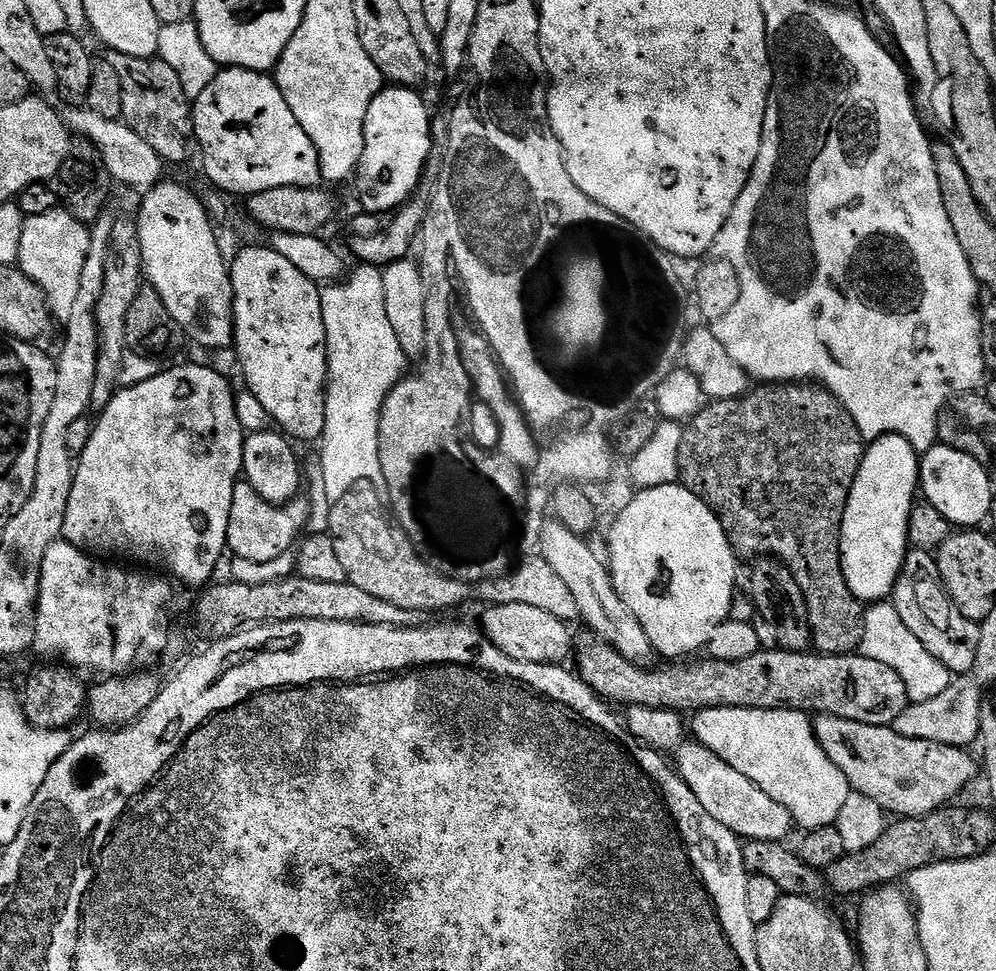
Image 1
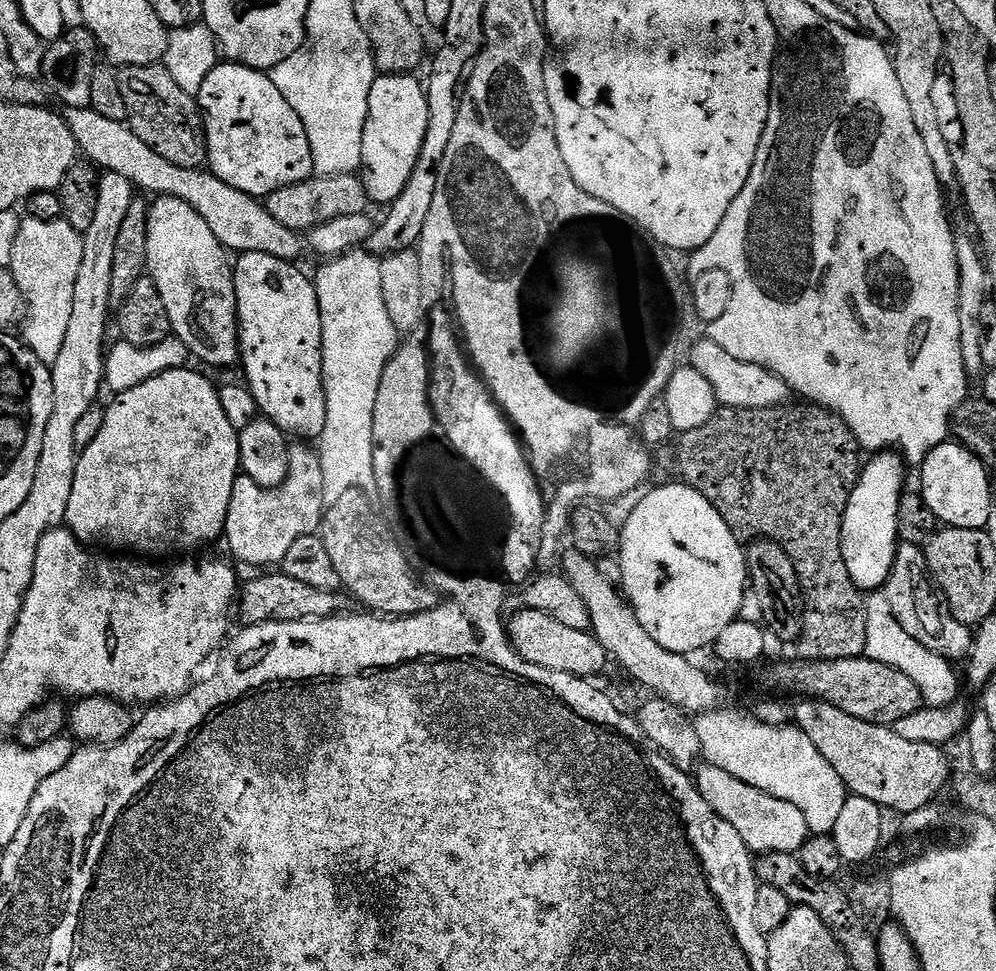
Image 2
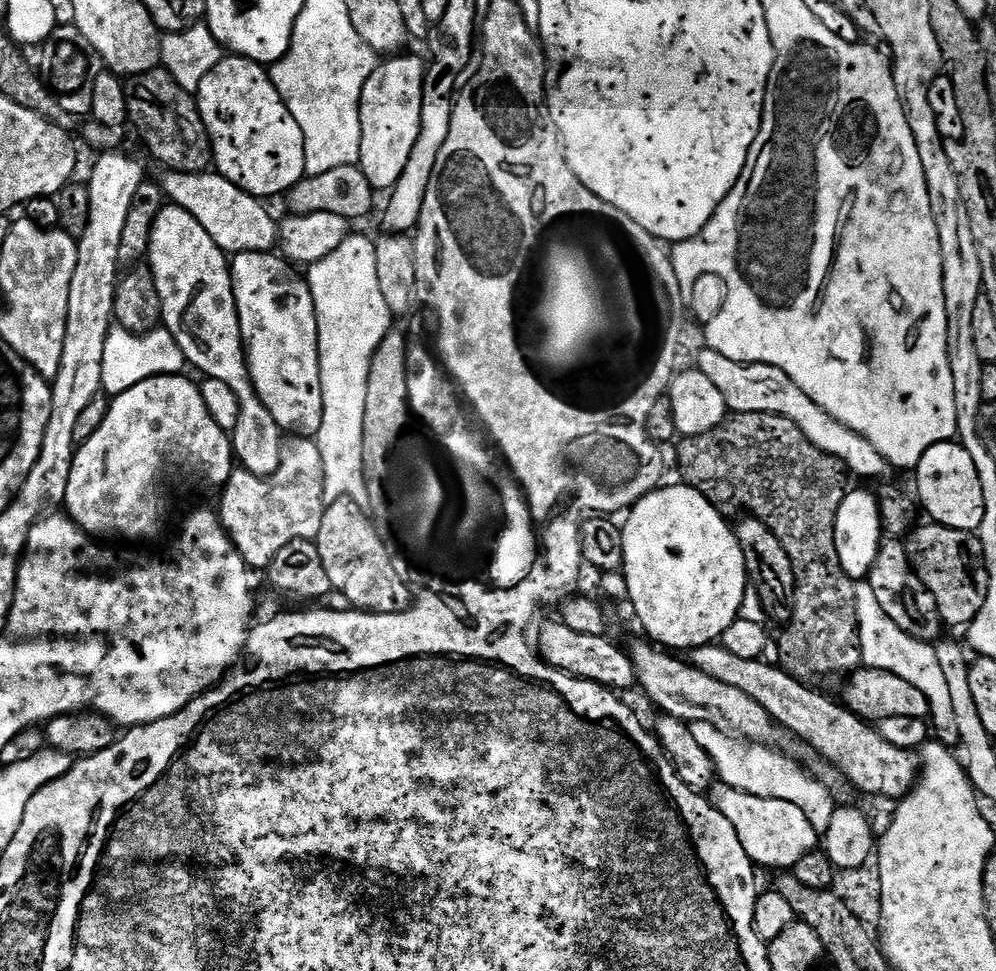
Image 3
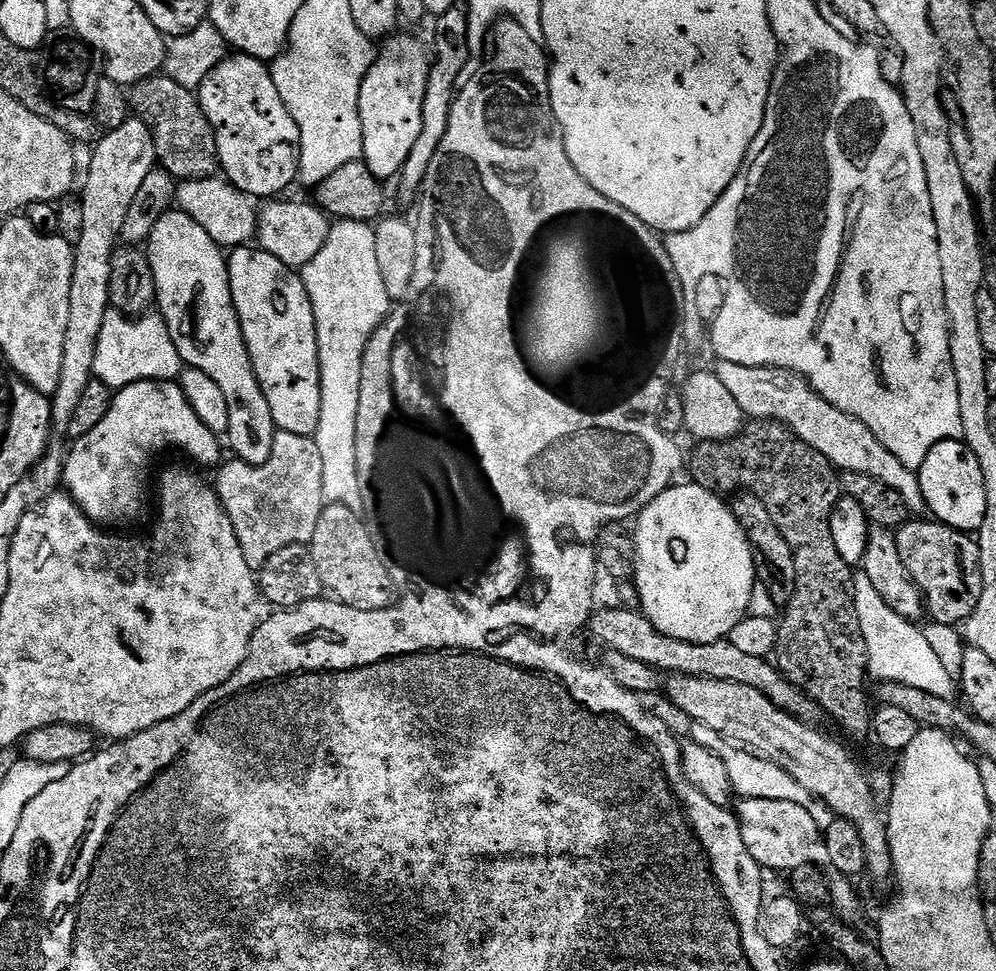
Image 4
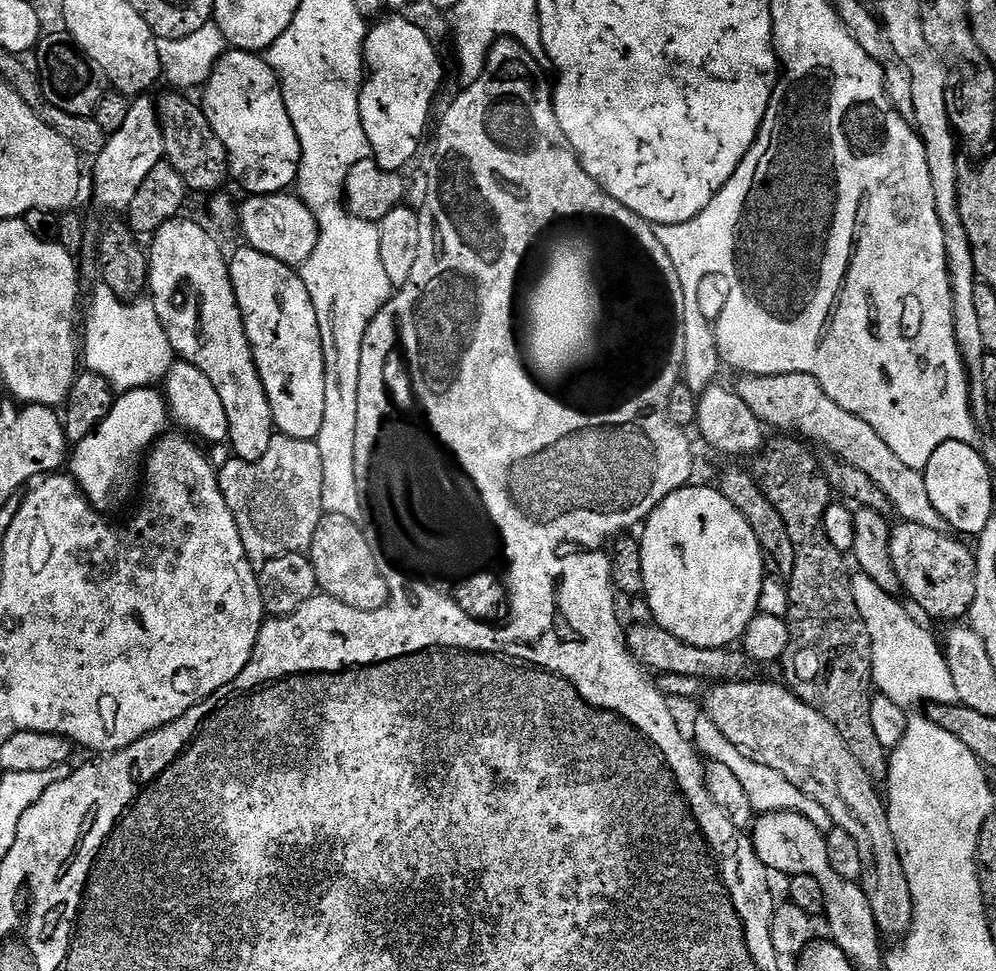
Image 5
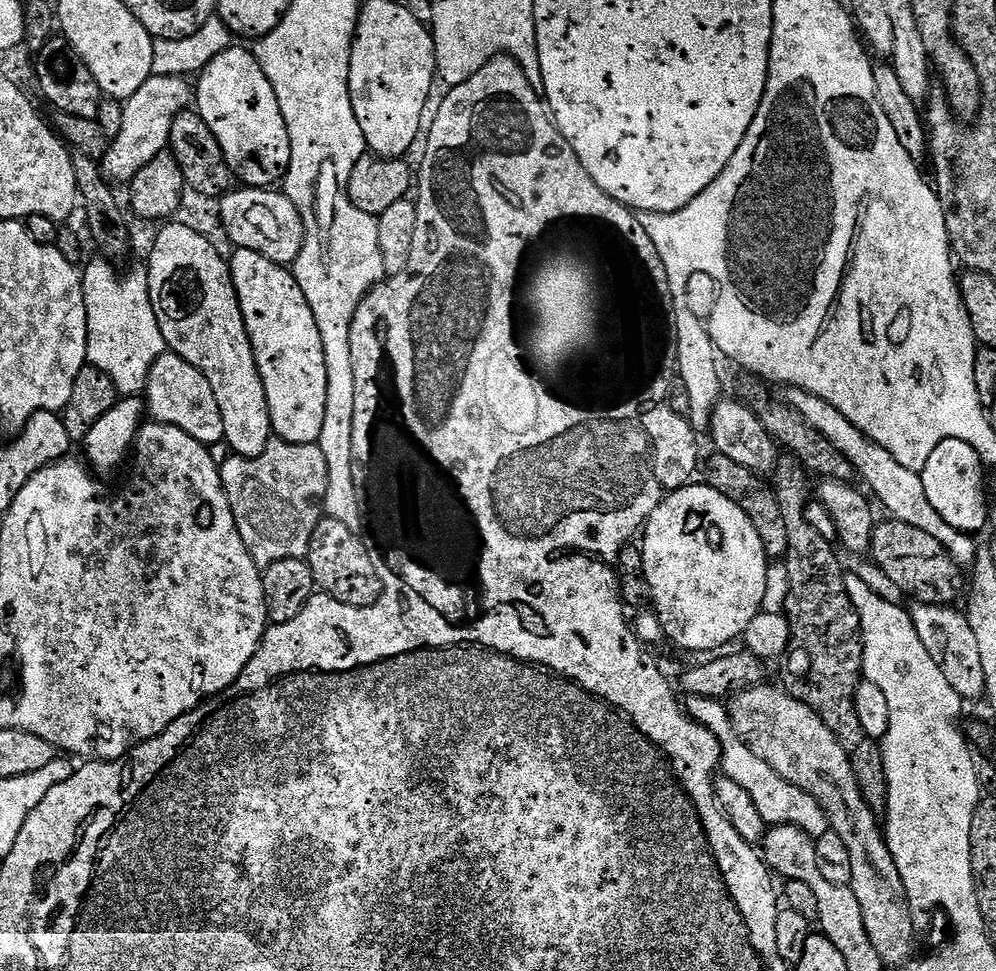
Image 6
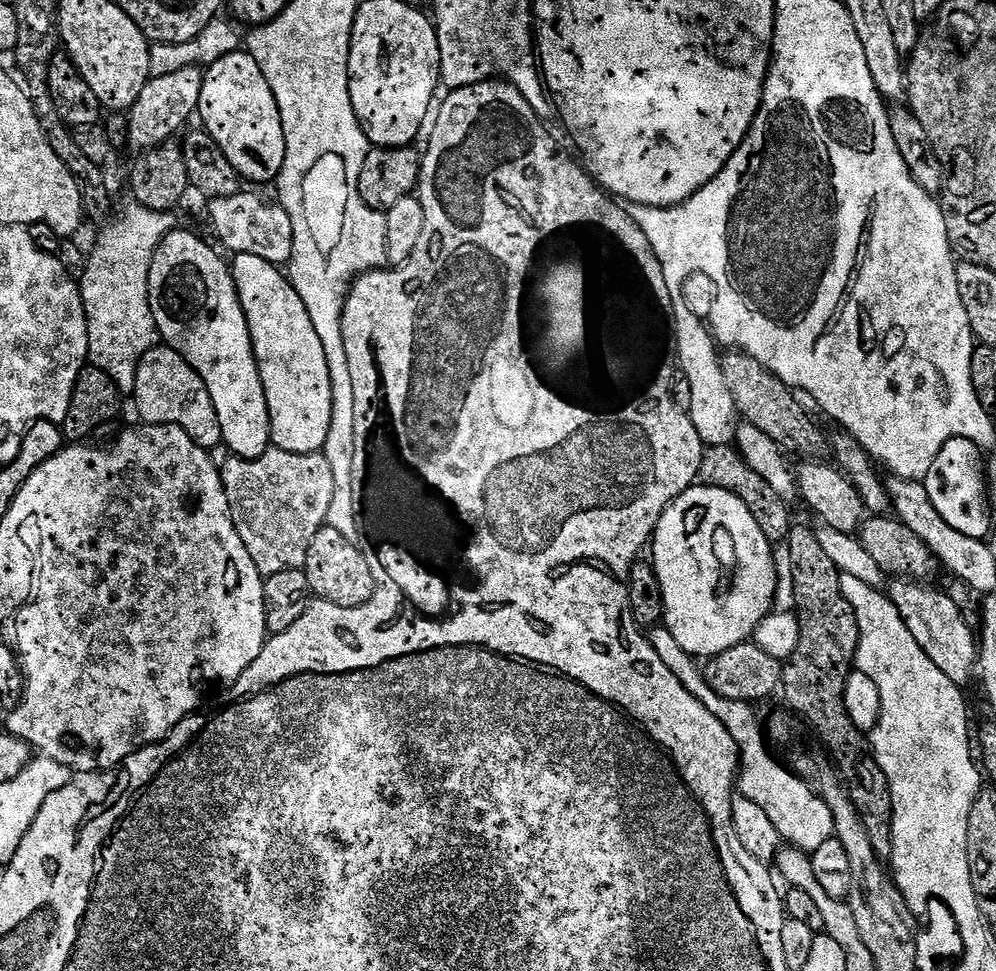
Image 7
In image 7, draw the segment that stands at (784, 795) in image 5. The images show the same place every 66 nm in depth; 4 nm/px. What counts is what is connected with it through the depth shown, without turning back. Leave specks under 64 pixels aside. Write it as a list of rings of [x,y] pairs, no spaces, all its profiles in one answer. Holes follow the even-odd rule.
[[[675,646],[657,647],[658,658],[662,658],[666,670],[675,672],[678,679],[683,680],[687,688],[692,689],[694,698],[726,726],[730,732],[730,738],[734,738],[736,749],[739,752],[738,767],[738,792],[746,799],[754,802],[755,806],[762,806],[766,810],[767,817],[774,824],[781,841],[787,842],[791,847],[800,848],[803,852],[811,854],[822,846],[822,842],[833,839],[834,829],[832,827],[832,815],[826,806],[826,802],[821,796],[816,795],[816,791],[801,780],[789,767],[779,764],[772,757],[773,749],[766,743],[766,732],[756,721],[756,708],[751,704],[734,702],[714,694],[704,678],[701,665],[686,650]]]

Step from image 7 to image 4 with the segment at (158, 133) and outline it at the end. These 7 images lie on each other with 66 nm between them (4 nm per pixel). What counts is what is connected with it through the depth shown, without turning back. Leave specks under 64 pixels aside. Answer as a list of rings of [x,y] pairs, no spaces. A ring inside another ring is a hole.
[[[129,118],[118,129],[105,131],[92,150],[88,177],[84,180],[84,196],[79,197],[82,206],[82,238],[74,245],[76,261],[70,286],[70,322],[66,322],[62,370],[56,391],[50,396],[52,431],[61,438],[67,437],[71,415],[77,409],[87,384],[94,379],[98,336],[110,311],[112,253],[121,239],[120,231],[126,222],[126,210],[130,210],[130,202],[134,202],[134,194],[138,194],[146,174],[150,174],[158,164],[152,131],[146,122],[138,118]]]

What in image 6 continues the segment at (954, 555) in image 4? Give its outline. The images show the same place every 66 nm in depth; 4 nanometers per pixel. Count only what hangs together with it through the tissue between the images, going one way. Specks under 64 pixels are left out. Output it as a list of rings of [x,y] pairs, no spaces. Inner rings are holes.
[[[884,518],[877,523],[872,535],[870,560],[904,592],[905,597],[921,604],[955,605],[966,588],[966,576],[960,573],[963,572],[961,565],[954,562],[942,542],[918,530],[918,526],[906,526],[901,520]]]

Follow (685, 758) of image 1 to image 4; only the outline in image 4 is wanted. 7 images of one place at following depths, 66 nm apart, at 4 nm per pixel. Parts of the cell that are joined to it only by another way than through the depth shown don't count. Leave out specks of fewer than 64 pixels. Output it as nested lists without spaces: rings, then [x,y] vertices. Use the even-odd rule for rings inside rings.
[[[766,798],[741,799],[739,803],[735,805],[734,812],[740,822],[742,842],[746,842],[746,850],[750,850],[761,869],[773,868],[776,872],[791,874],[798,866],[830,865],[830,850],[826,850],[824,832],[818,822],[814,822],[814,818],[802,810],[802,806]]]

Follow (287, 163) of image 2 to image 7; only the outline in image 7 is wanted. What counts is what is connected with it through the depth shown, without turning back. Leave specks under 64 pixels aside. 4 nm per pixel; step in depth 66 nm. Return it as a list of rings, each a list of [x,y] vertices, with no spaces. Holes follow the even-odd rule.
[[[247,50],[226,54],[207,65],[198,120],[204,123],[201,124],[203,131],[209,132],[214,142],[218,142],[241,181],[271,185],[279,176],[286,158],[286,142],[278,102],[274,90],[270,90],[270,82],[266,82],[266,74],[262,74],[258,62],[254,62]]]

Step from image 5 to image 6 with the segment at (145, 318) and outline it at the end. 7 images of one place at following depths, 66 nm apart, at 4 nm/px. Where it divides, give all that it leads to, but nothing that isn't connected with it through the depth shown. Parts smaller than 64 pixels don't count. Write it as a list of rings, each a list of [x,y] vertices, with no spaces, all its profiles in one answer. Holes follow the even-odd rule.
[[[95,259],[81,273],[87,310],[88,364],[108,374],[121,397],[134,398],[143,393],[154,362],[167,351],[150,302],[148,275],[140,272],[118,276],[111,261]]]

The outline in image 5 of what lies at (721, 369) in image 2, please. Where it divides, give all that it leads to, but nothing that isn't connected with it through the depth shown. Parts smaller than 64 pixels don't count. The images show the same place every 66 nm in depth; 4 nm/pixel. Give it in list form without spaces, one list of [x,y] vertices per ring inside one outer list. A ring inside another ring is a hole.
[[[810,374],[741,375],[739,379],[734,384],[734,391],[764,426],[781,428],[784,431],[781,433],[795,434],[808,442],[813,440],[818,447],[825,448],[825,453],[854,466],[854,470],[862,470],[862,474],[869,476],[870,482],[886,494],[891,511],[896,511],[903,523],[927,526],[939,532],[949,531],[942,514],[938,514],[938,510],[934,510],[934,502],[930,502],[923,472],[900,461],[898,454],[878,438],[870,422],[862,422],[862,418],[858,418],[858,414],[850,414],[850,410],[842,410],[842,406],[838,406],[838,402],[834,402],[834,398],[830,398],[830,394],[826,394]]]

